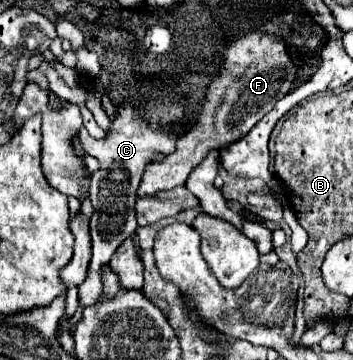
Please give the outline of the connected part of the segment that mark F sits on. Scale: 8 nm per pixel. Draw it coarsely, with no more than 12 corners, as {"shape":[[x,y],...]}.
{"shape":[[284,41],[226,51],[196,125],[146,167],[138,199],[184,185],[292,89]]}

